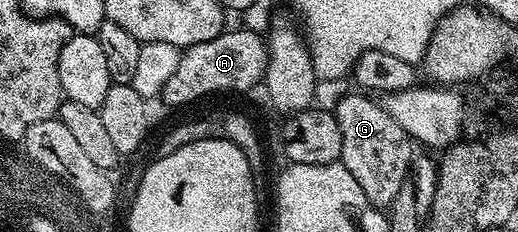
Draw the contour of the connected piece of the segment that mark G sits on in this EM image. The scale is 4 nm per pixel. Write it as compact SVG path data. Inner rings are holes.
M360 91L353 92L346 94L336 107L334 106L334 114L342 139L339 160L346 167L346 171L350 171L350 175L354 175L358 187L362 187L362 191L366 191L366 199L370 199L372 205L388 207L398 194L398 189L409 176L410 166L414 160L414 152L412 153L414 142L406 131L402 131L402 127L398 123L394 123L394 119L390 119L390 115L379 100L371 101L373 99L371 96Z

